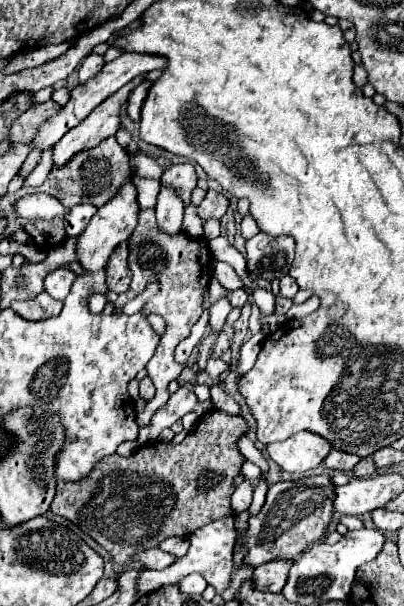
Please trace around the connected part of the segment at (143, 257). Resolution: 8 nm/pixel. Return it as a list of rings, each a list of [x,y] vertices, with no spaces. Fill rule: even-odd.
[[[149,208],[149,210],[139,212],[139,224],[129,238],[129,268],[133,272],[131,290],[135,294],[141,294],[151,282],[159,284],[159,292],[151,300],[145,302],[141,312],[143,314],[159,314],[167,324],[165,332],[161,334],[161,342],[155,350],[155,356],[147,364],[147,372],[157,388],[157,394],[137,414],[137,424],[149,426],[151,414],[155,414],[155,410],[159,410],[169,398],[169,392],[167,392],[169,382],[175,380],[183,370],[181,364],[177,364],[173,358],[175,348],[181,340],[185,340],[191,334],[191,326],[203,314],[205,288],[209,286],[209,282],[213,278],[211,252],[209,252],[209,246],[205,244],[205,240],[201,240],[201,238],[189,238],[183,232],[163,234],[163,230],[159,230],[159,226],[157,226],[155,210]]]

